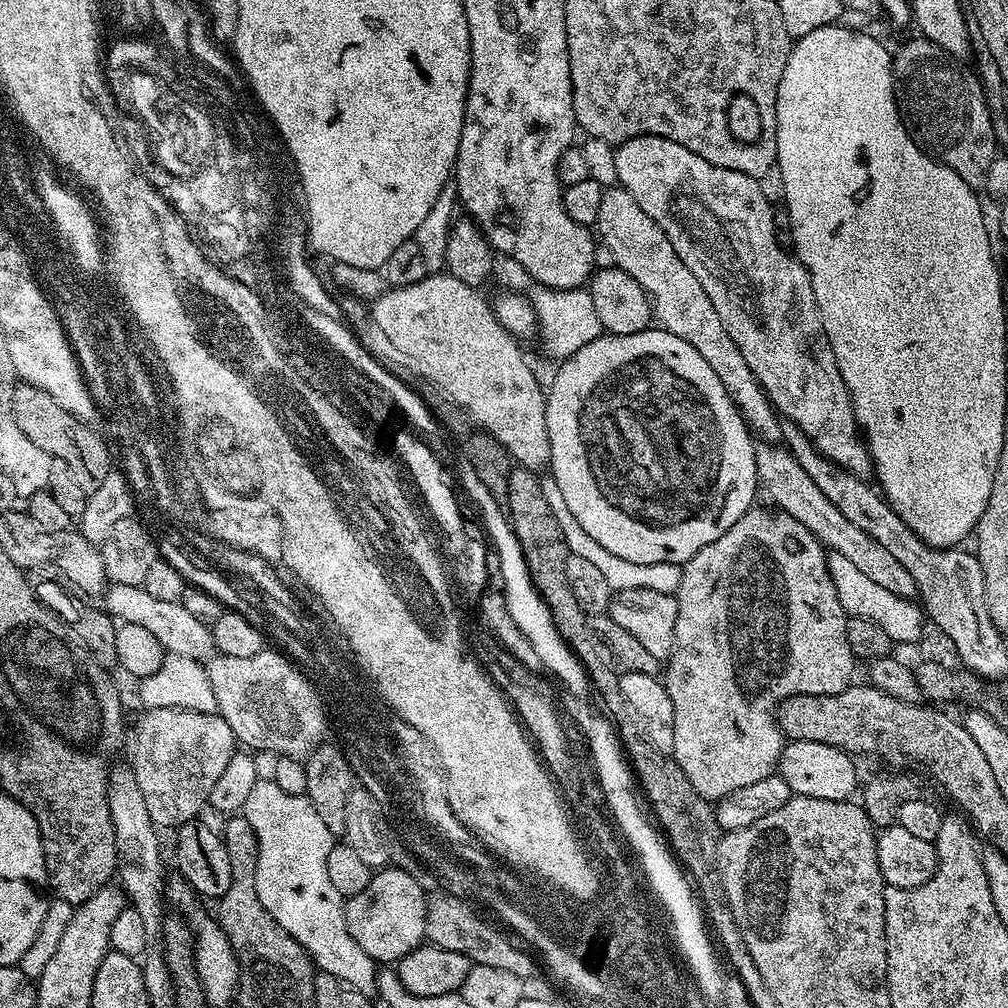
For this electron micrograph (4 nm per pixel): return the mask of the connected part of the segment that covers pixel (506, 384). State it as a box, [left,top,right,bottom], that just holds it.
[370,274,550,473]

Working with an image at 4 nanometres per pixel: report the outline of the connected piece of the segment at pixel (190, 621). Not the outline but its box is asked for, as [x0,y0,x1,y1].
[106,584,214,662]

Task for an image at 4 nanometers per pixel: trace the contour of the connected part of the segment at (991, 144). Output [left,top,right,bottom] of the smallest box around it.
[892,38,998,190]

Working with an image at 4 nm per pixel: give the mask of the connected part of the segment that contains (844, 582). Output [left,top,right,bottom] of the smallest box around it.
[828,552,926,645]

